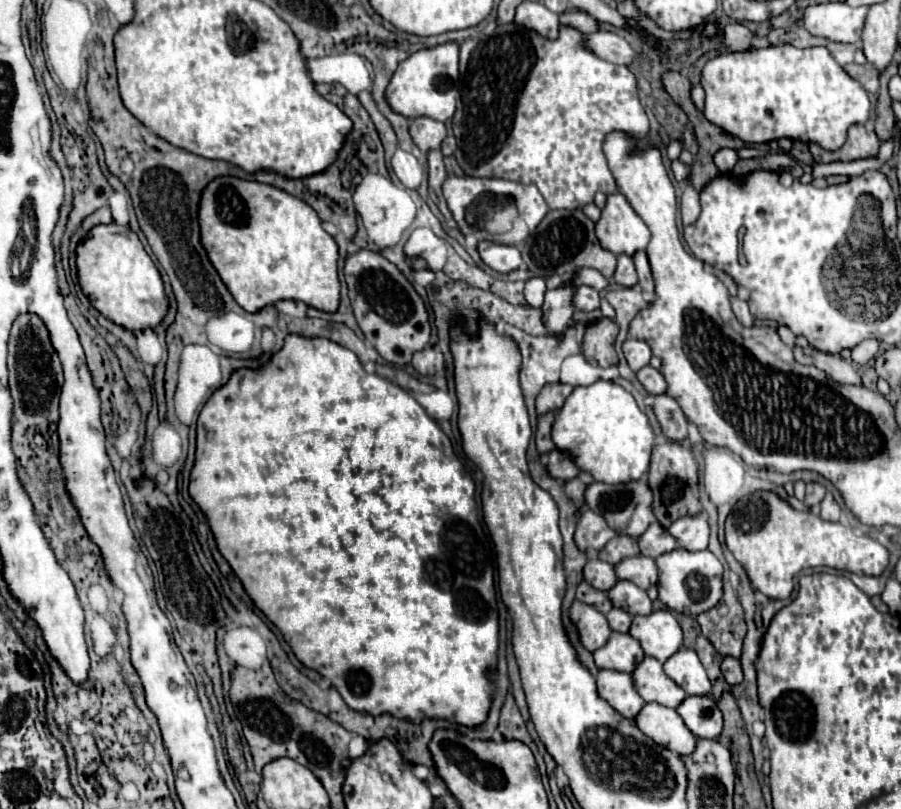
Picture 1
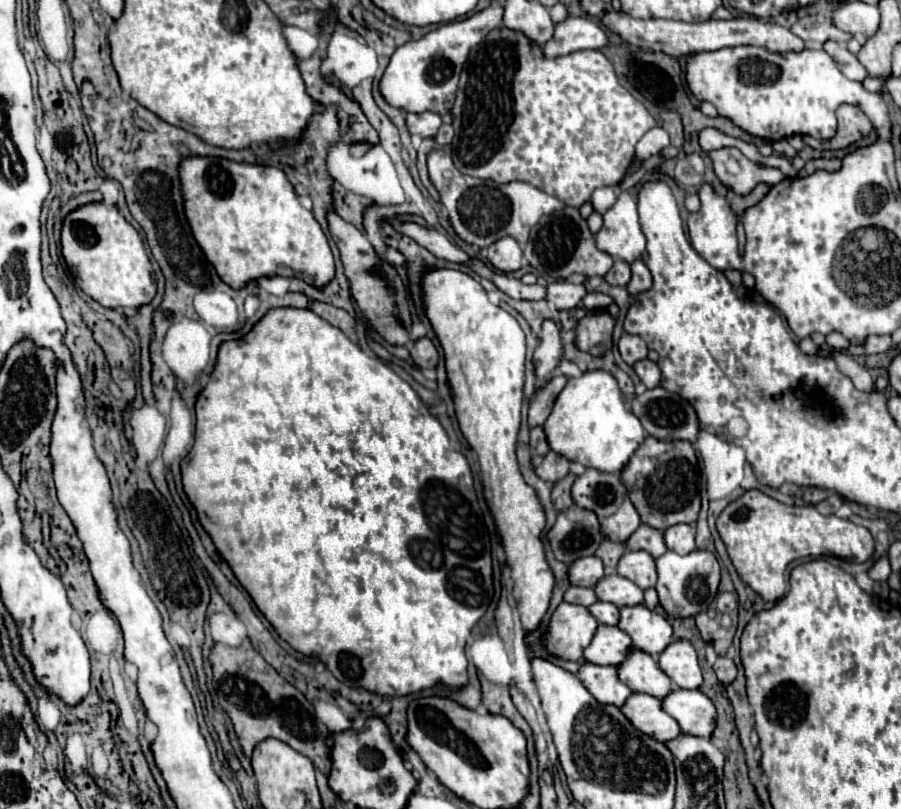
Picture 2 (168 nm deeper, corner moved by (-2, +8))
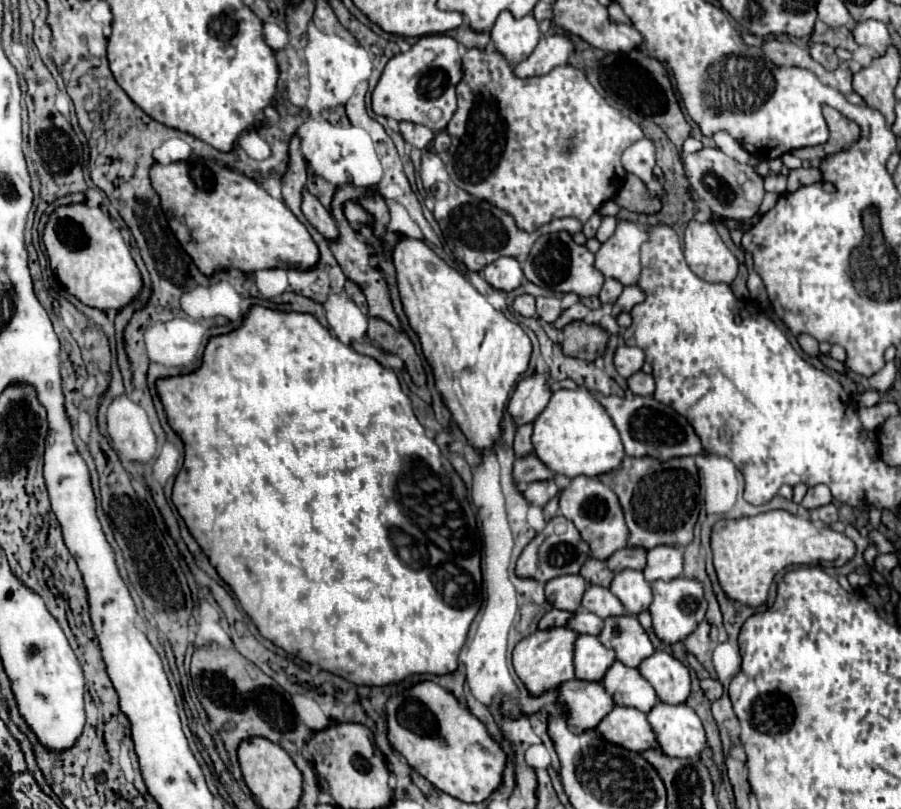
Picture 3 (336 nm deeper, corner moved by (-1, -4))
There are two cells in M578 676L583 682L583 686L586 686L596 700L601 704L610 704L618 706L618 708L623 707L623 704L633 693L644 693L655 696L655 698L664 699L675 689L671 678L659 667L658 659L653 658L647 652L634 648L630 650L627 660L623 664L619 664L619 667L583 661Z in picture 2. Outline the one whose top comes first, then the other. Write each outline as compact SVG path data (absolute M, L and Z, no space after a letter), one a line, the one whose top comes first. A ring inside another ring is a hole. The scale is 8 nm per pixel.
M639 649L630 650L623 664L619 664L619 679L627 684L633 693L644 693L664 699L675 689L671 678L661 670L658 659Z
M583 661L578 676L601 704L623 707L633 690L619 679L618 666L599 665Z

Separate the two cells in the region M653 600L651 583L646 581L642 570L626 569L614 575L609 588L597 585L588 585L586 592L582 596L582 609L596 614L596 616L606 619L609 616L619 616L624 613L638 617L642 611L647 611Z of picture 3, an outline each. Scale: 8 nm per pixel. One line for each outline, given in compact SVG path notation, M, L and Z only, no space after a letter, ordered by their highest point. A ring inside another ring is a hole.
M626 569L614 575L610 592L622 602L625 613L638 617L647 611L653 600L651 583L646 581L642 570Z
M588 585L586 592L582 596L581 607L603 619L625 613L622 602L619 602L609 588L597 585Z

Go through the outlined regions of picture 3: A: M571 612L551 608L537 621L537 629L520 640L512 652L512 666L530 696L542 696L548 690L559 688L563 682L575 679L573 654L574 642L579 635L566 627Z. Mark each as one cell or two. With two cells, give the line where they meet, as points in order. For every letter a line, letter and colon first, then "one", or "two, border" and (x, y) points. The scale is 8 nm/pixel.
A: two, border (564, 625), (550, 629), (537, 629)

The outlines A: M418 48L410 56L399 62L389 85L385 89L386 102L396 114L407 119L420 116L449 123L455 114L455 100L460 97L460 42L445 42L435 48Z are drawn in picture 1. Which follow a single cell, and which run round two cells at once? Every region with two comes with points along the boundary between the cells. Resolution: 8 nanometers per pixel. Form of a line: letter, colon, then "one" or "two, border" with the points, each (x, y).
A: one

